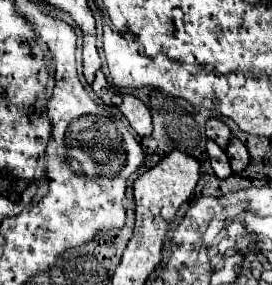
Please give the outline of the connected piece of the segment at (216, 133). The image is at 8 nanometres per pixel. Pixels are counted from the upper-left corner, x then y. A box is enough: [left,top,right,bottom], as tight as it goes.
[205,118,231,148]

